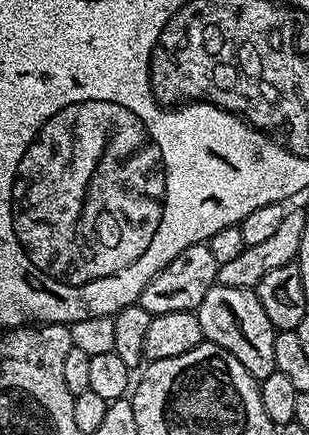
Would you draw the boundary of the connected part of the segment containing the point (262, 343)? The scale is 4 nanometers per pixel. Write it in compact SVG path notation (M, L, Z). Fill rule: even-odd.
M215 284L201 299L197 316L201 323L201 331L206 340L217 347L229 351L249 375L261 382L275 371L273 359L273 339L277 330L269 323L269 315L265 315L265 307L261 307L261 299L255 289L241 287L225 287Z

